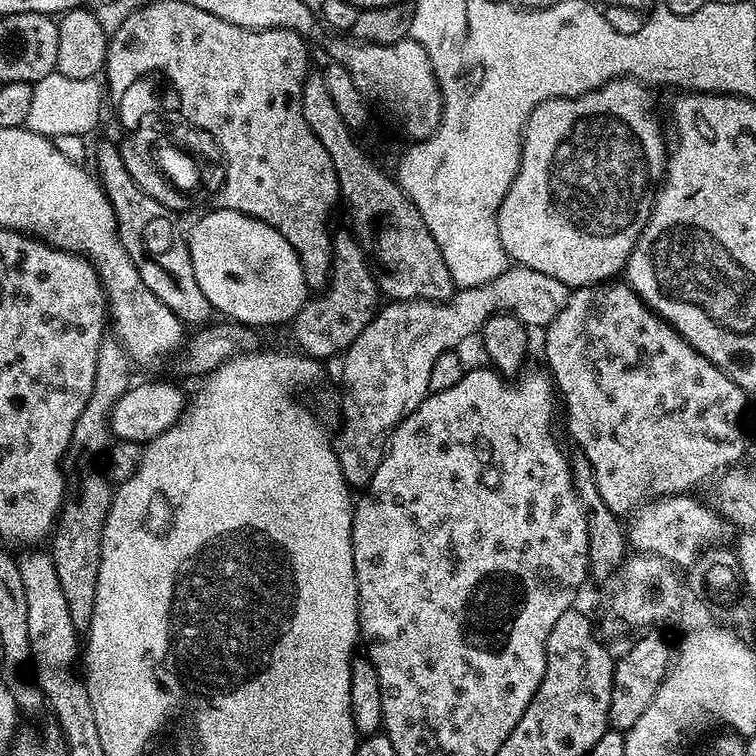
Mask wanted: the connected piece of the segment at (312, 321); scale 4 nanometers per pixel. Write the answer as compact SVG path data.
M337 235L332 241L332 275L329 276L328 283L319 294L305 302L302 310L298 310L290 322L292 340L297 344L293 345L303 355L321 362L327 361L327 356L339 357L348 351L354 338L358 338L358 334L362 334L362 330L366 330L369 322L376 317L382 300L373 265L365 249L360 247L360 241L355 235L347 235Z

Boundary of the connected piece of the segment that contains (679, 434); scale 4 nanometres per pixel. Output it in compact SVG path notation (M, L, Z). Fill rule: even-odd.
M605 282L591 284L589 288L575 289L569 295L566 306L554 318L554 322L550 322L547 328L543 329L542 336L544 336L545 360L543 363L558 389L563 411L564 408L568 411L568 432L572 435L573 442L580 447L577 449L590 462L602 500L616 516L624 518L635 513L649 497L659 498L691 493L696 490L692 488L698 487L699 484L707 485L713 478L719 477L721 473L741 463L740 459L748 448L743 424L746 393L738 386L738 382L734 382L722 370L718 370L714 362L698 354L698 350L694 350L690 342L683 340L656 311L648 308L646 302L642 302L639 294L628 287L627 283Z

